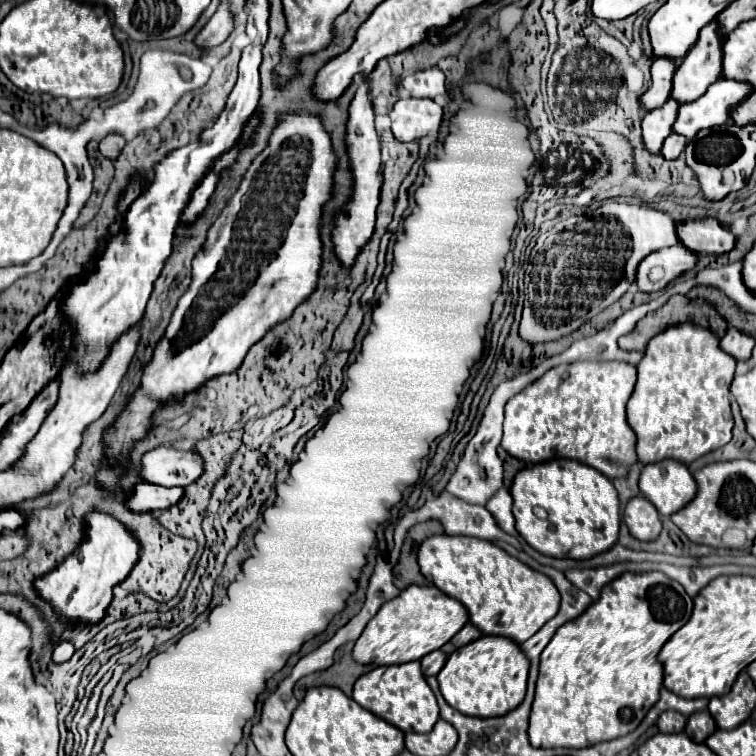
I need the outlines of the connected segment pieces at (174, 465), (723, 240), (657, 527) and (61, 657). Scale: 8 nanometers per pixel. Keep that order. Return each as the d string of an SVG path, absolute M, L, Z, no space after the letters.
M159 446L143 456L145 482L159 486L189 486L203 474L203 458L193 450Z
M699 218L679 224L679 240L695 254L725 254L735 248L735 234L715 218Z
M635 496L629 500L629 504L625 506L623 520L625 520L631 536L641 542L657 540L657 536L663 530L657 508L643 496Z
M61 642L61 644L55 646L52 659L54 662L67 662L74 652L75 648L73 648L71 642Z

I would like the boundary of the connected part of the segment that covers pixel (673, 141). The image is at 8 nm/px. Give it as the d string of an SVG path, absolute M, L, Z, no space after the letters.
M671 134L671 136L663 142L661 154L663 154L667 160L675 160L675 158L679 158L679 154L683 152L685 142L687 142L687 138L679 138L679 134Z

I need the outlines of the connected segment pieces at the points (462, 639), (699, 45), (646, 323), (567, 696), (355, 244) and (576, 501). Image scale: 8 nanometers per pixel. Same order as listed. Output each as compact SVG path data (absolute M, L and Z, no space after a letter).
M467 622L467 624L453 636L451 642L453 642L457 648L461 648L461 646L465 646L465 644L469 644L469 642L473 642L475 638L481 638L481 636L483 636L483 634L481 634L471 622Z
M709 22L701 32L693 48L681 60L675 78L671 98L685 104L699 98L723 72L723 36L719 34L719 22Z
M673 296L669 298L659 310L647 314L641 318L635 326L635 330L623 338L619 338L619 348L621 350L639 350L643 352L647 342L663 332L669 326L691 322L697 326L703 326L711 330L717 338L723 338L727 332L727 322L717 314L713 306L705 300L689 300L687 296Z
M663 572L623 574L601 590L601 598L579 618L561 626L541 654L537 692L529 720L529 742L535 748L587 748L633 732L659 700L663 664L657 660L663 644L689 620L693 598Z
M361 74L361 84L357 88L357 94L351 102L349 108L349 122L347 122L347 146L349 146L349 156L353 164L353 176L355 176L355 196L353 200L345 206L345 210L337 216L335 232L333 232L333 242L337 256L343 266L351 266L359 250L367 244L367 238L373 234L375 226L375 208L379 204L379 190L383 184L381 176L381 142L375 130L375 114L371 106L371 88L369 88L369 76Z
M551 460L527 466L515 476L511 496L519 534L545 556L583 560L617 542L621 526L617 490L607 476L587 464Z

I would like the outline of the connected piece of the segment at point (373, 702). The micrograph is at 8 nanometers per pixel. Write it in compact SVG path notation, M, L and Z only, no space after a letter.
M407 662L407 664L395 664L395 666L379 666L367 674L363 674L353 688L353 700L369 710L371 714L377 714L385 722L397 726L403 732L429 732L435 722L439 720L439 706L435 700L435 694L431 692L419 662Z

